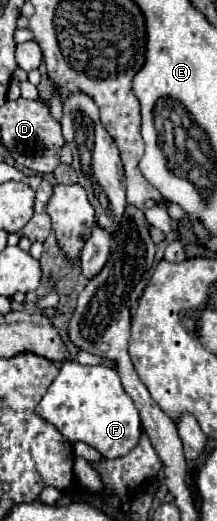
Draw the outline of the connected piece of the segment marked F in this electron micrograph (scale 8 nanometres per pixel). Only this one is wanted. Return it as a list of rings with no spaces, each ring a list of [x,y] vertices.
[[[63,362],[57,378],[37,404],[37,414],[53,424],[69,442],[85,442],[105,458],[129,454],[141,436],[139,412],[121,386],[119,374],[105,366]]]

